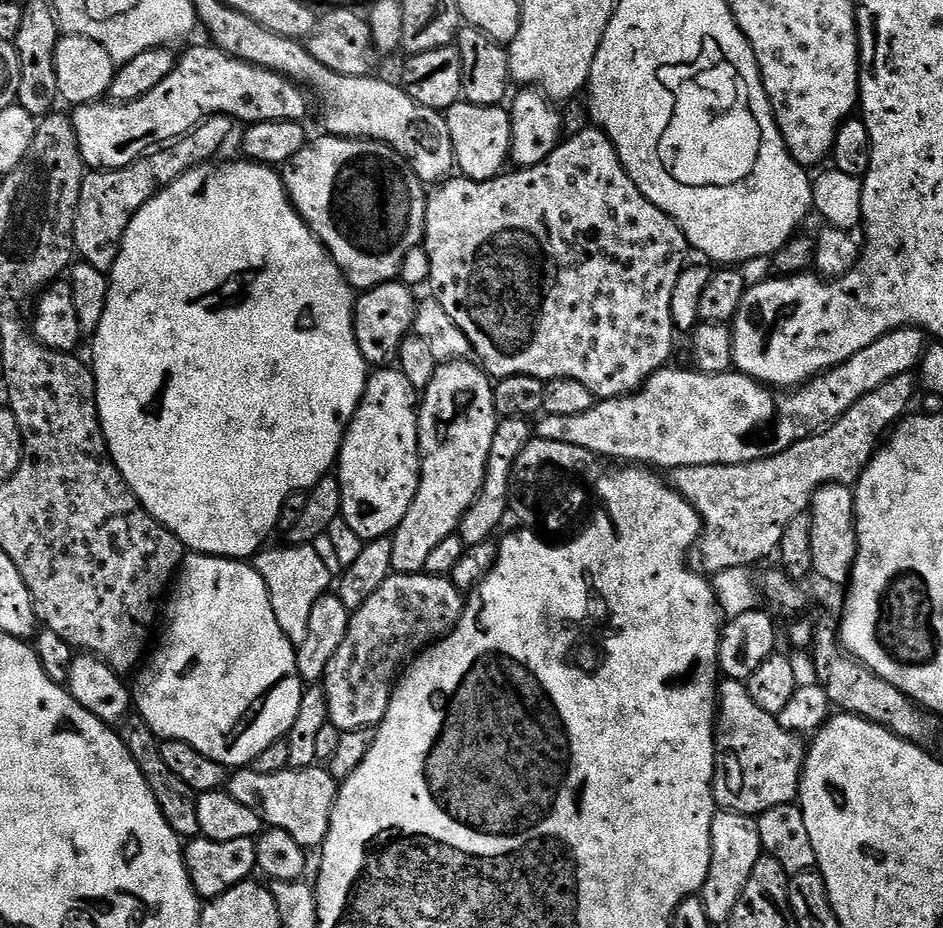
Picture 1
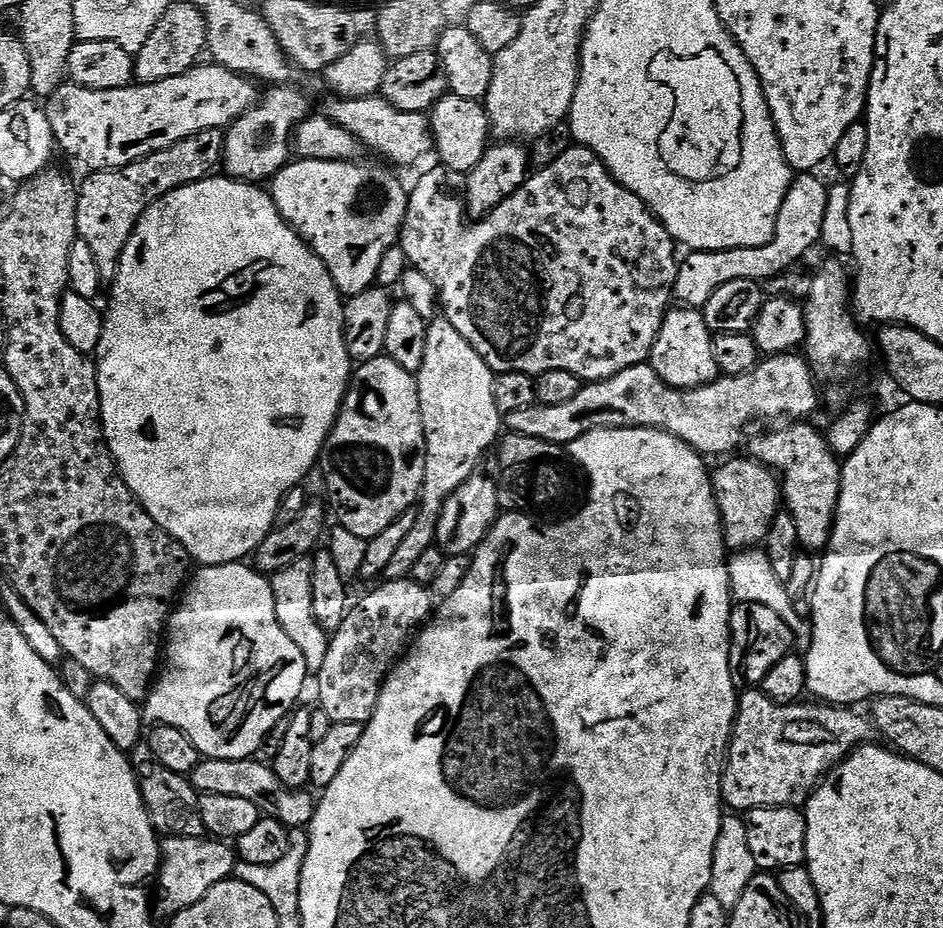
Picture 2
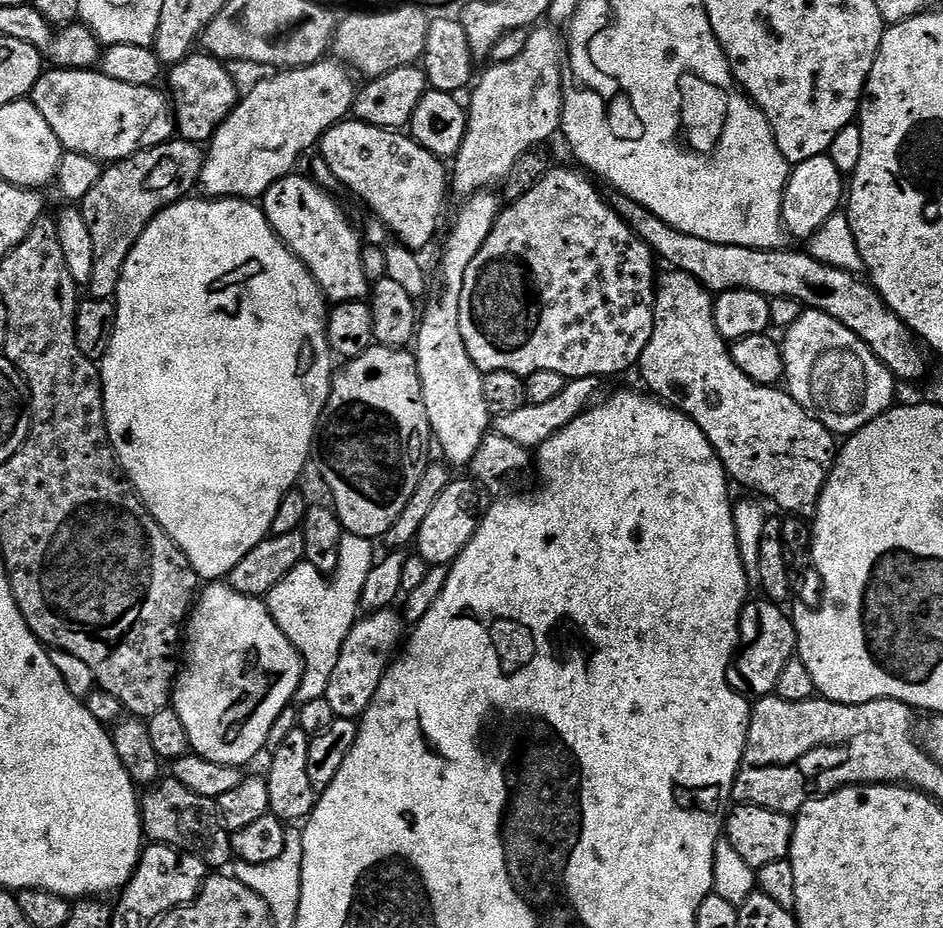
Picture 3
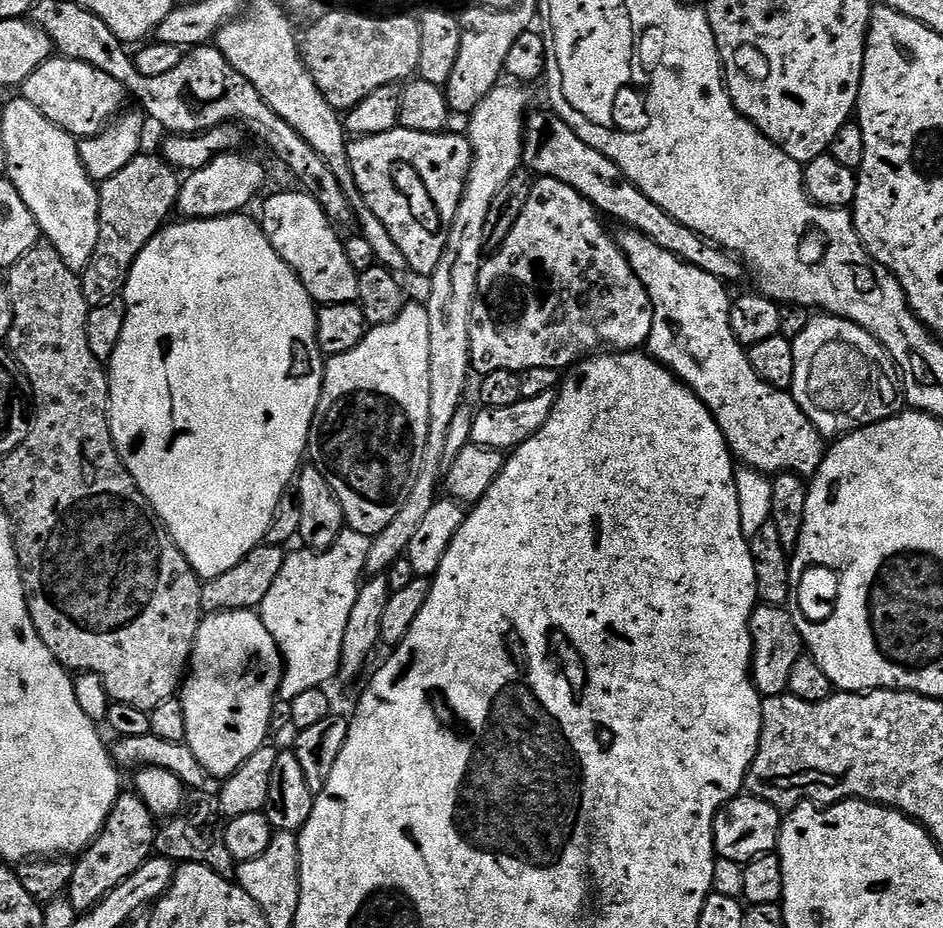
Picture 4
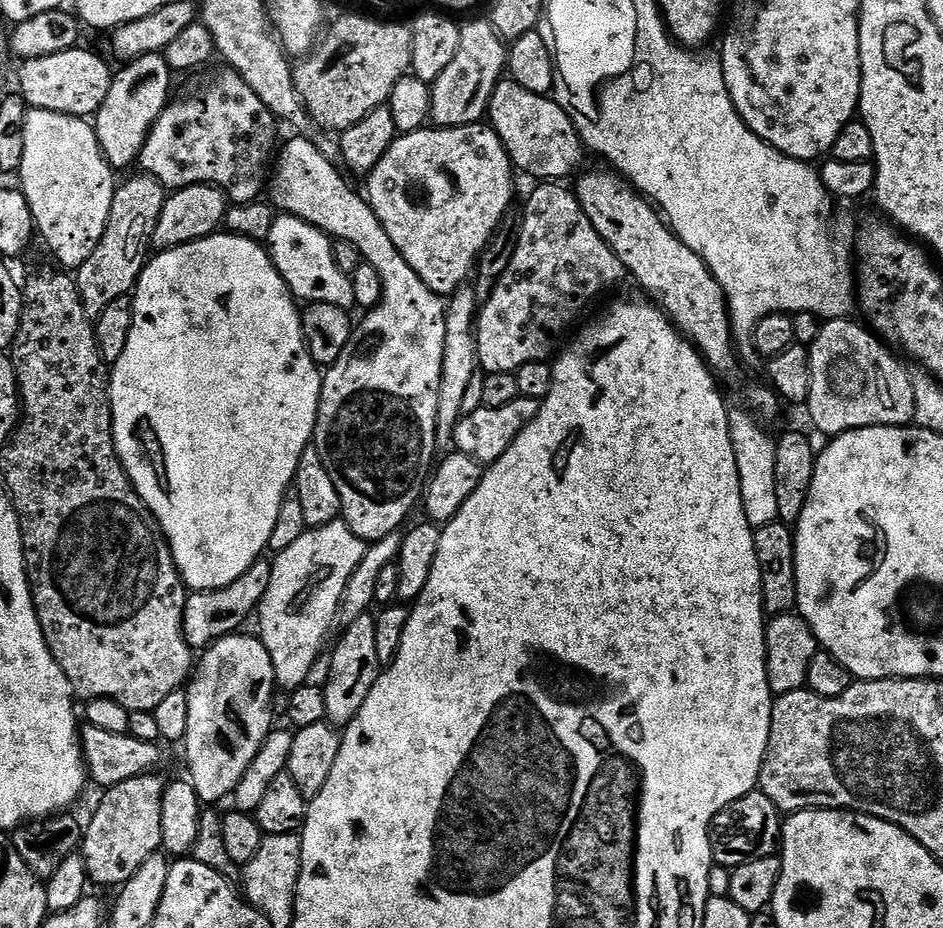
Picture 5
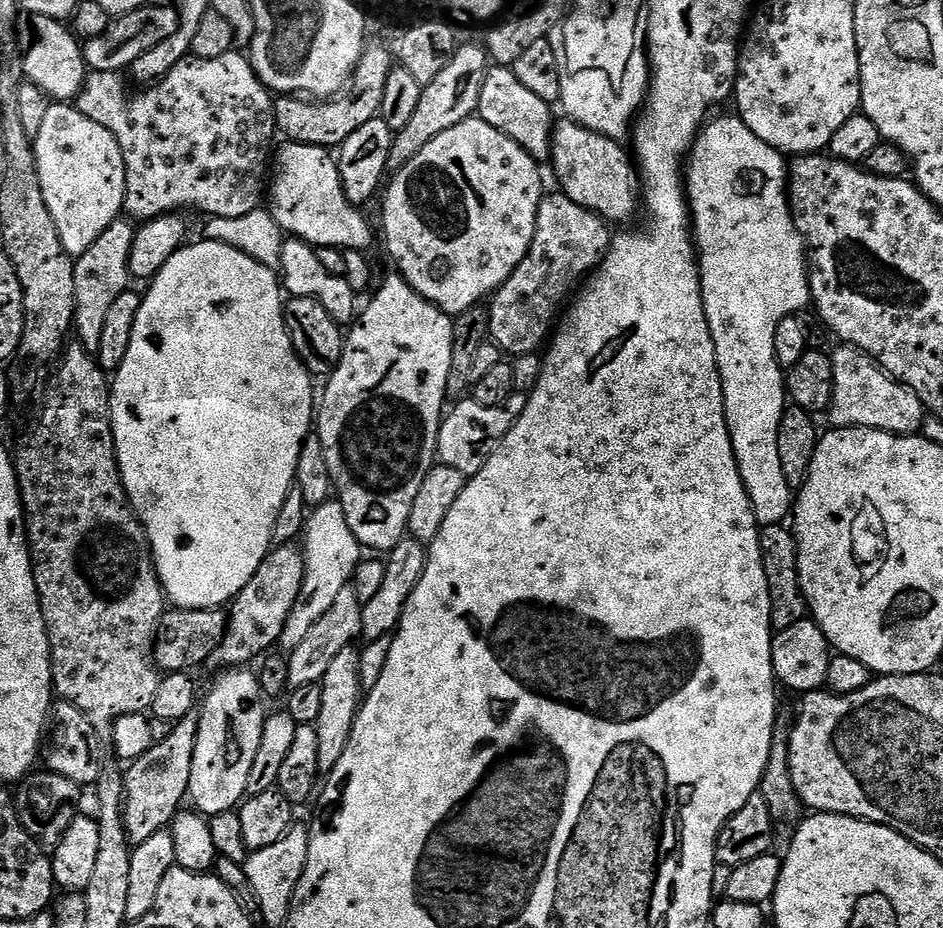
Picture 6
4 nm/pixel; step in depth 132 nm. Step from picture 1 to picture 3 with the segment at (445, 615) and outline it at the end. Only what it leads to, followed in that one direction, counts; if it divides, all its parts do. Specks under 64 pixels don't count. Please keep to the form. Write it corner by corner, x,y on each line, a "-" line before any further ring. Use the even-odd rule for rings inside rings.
392,608
369,612
363,618
357,619
346,642
342,642
342,654
338,654
338,666
334,666
334,674
330,674
330,686
326,686
324,695
336,717
341,720
356,720
363,717
374,694
378,694
378,686
388,673
405,636
406,625
403,615

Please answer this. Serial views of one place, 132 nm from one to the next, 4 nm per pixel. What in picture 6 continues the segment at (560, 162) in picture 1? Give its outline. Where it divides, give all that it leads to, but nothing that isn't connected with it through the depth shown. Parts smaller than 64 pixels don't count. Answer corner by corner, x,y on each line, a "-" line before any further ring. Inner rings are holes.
559,190
549,191
540,200
534,242
514,274
491,297
488,308
491,343
497,344
505,357
530,356
541,351
562,309
577,291
576,283
595,272
608,253
613,237
608,228
601,216
578,206

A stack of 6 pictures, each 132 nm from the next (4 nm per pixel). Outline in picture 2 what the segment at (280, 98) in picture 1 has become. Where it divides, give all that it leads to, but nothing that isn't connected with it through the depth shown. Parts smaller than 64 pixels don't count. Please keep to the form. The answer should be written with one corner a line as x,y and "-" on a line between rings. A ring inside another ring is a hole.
207,63
186,70
186,74
178,74
178,78
166,78
166,82
133,82
127,88
114,90
94,90
71,82
58,86
54,94
46,97
43,105
55,147
59,151
61,148
66,155
73,156
78,163
85,164
88,170
103,170
121,168
158,150
166,150
166,146
174,146
174,142
182,142
182,138
190,138
190,134
198,134
207,128
227,129
232,121
256,105
257,85
249,77
226,70
221,64

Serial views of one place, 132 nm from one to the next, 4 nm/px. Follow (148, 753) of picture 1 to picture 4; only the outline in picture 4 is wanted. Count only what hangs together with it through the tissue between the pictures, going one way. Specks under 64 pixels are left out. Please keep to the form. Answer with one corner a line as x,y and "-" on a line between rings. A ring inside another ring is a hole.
200,790
195,793
196,796
187,801
181,808
179,814
173,816
157,831
155,851
166,859
182,864
201,864
210,866
214,874
222,874
222,878
227,880
236,879
236,860
226,850
226,838
224,837
224,825
226,817
220,811
219,795
211,791

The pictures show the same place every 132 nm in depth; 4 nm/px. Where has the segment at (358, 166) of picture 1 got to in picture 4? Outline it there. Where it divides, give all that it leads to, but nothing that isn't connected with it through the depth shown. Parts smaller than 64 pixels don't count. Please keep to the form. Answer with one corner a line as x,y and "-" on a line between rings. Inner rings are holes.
303,190
296,192
276,192
264,204
264,213
258,216
260,229
266,234
270,246
278,250
278,258
298,274
302,286
316,301
317,305
326,304
354,304
358,301
358,282
360,277
350,266
350,261
346,259
346,250
344,249
344,240
342,236
332,229
332,224
328,221
328,216
324,213
324,208
319,199
315,196
308,195

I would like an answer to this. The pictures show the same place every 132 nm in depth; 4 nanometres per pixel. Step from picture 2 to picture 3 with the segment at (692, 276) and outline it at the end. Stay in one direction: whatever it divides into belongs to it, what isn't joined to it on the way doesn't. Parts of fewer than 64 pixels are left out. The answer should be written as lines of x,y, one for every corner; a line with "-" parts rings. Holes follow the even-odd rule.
826,154
818,158
806,158
806,162
795,165
788,174
780,211
783,231
787,235
789,232
796,240
807,242
818,229
823,228
831,216
841,211
845,200
845,173
840,172

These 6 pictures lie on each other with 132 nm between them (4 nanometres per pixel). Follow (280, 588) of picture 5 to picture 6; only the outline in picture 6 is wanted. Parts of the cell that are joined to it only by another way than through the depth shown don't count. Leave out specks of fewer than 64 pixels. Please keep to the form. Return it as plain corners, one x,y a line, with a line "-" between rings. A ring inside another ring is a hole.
329,498
324,504
315,505
307,513
306,527
302,533
303,540
302,588
298,594
298,602
294,602
294,610
290,610
290,618
278,641
279,647
285,648
284,650
296,648
298,642
302,642
306,634
310,634
318,618
322,618
322,614
326,614
326,610
334,606
334,597
351,585
352,576
362,559
362,546
350,530
350,522
346,522
346,510
342,510
339,499
336,498

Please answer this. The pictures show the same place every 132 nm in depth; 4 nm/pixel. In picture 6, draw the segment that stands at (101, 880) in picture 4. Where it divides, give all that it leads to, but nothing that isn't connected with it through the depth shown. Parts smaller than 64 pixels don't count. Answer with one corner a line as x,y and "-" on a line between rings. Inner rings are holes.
193,710
186,714
186,718
175,721
170,734
162,742
155,742
142,758
131,761
127,765
128,772
123,773
124,777
124,829
128,835
129,845
135,846
146,842
153,834
165,831
175,820
177,812
181,811
183,800
188,796
190,786
190,770
194,762
194,746
198,742
198,726
200,725
200,713

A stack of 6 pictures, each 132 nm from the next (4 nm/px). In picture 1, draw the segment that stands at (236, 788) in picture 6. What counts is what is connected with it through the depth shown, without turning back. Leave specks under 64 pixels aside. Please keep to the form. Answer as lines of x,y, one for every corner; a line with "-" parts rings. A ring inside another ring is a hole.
188,554
167,600
168,621
160,645
135,677
135,711
164,740
186,742
229,770
248,766
272,743
287,737
294,718
298,718
298,706
302,706
306,687
300,678
296,648
282,634
278,618
274,618
266,582
243,559

